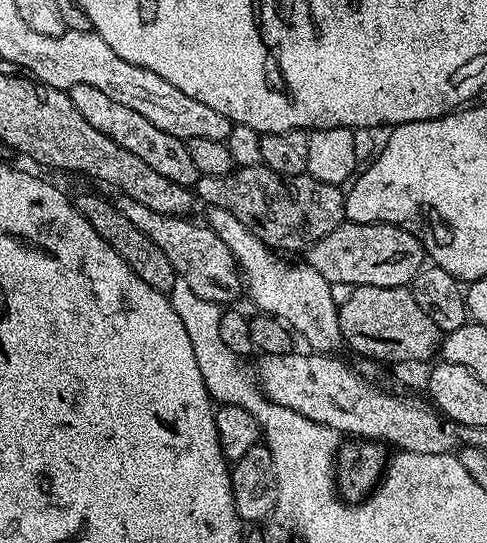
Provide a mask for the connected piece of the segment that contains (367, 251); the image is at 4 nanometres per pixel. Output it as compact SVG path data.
M345 220L343 225L334 227L330 235L322 235L307 250L307 264L322 275L323 279L350 286L369 285L370 287L411 286L412 281L425 268L424 244L410 231L397 225L387 225L381 221L374 223L354 223Z

